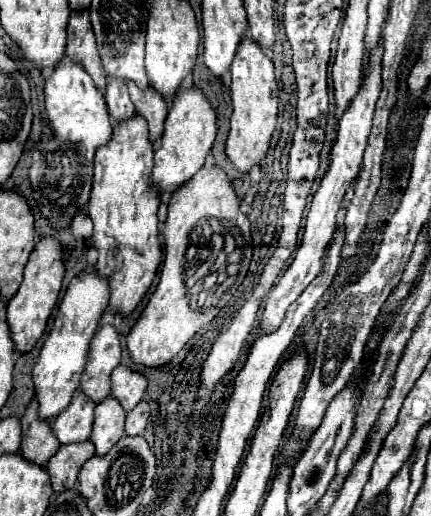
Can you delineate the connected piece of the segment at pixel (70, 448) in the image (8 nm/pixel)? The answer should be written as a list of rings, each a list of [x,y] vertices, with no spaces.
[[[87,442],[79,444],[65,444],[57,450],[57,454],[47,462],[47,474],[55,492],[75,488],[77,474],[87,458],[95,456],[95,446]]]

